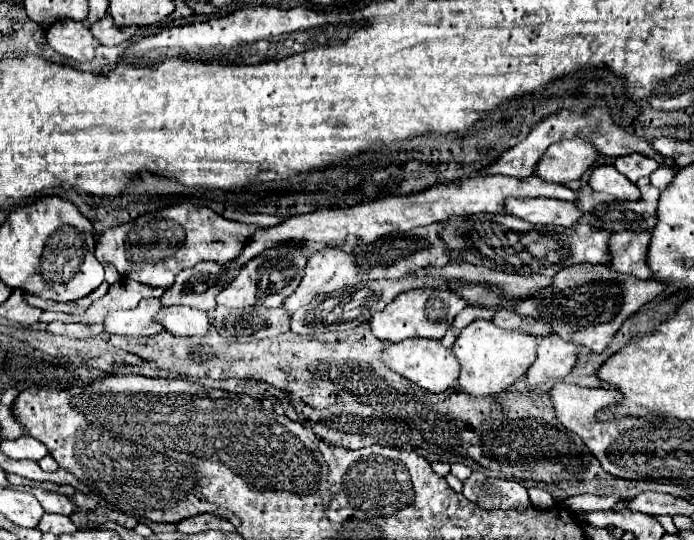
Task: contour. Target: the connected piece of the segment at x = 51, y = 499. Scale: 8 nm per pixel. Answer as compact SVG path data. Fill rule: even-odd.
M27 486L25 490L39 500L39 504L43 506L45 512L59 512L59 514L69 516L69 514L75 510L71 498L67 498L67 496L59 494L59 492L51 492L51 490L35 488L35 486Z

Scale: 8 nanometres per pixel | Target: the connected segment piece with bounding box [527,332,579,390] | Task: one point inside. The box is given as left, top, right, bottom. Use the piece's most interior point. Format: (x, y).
(556, 357)

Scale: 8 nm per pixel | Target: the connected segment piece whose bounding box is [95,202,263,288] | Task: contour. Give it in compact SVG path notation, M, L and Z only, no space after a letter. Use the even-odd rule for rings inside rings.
M191 202L171 204L171 206L165 206L161 210L143 214L129 224L121 224L117 228L111 228L111 230L103 232L99 236L95 256L97 256L99 262L111 262L121 276L139 280L139 282L149 284L149 286L171 288L177 272L181 272L185 268L193 268L193 264L197 264L197 262L213 260L213 262L219 262L219 264L229 264L231 260L235 260L235 256L239 256L239 252L247 246L247 240L251 240L251 236L259 228L263 228L263 226L249 226L249 224L239 224L239 222L227 220L221 214L207 208L207 206L195 206Z

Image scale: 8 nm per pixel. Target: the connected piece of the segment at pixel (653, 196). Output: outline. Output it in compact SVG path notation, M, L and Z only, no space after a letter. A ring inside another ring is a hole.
M643 178L637 182L639 190L641 190L641 198L637 202L623 202L623 200L615 200L613 196L607 194L577 194L577 206L583 210L583 218L581 222L589 222L595 224L599 228L611 230L611 232L623 232L623 230L633 230L633 222L635 222L635 232L643 232L643 230L653 230L657 224L657 202L659 202L659 188L655 188L649 178Z

